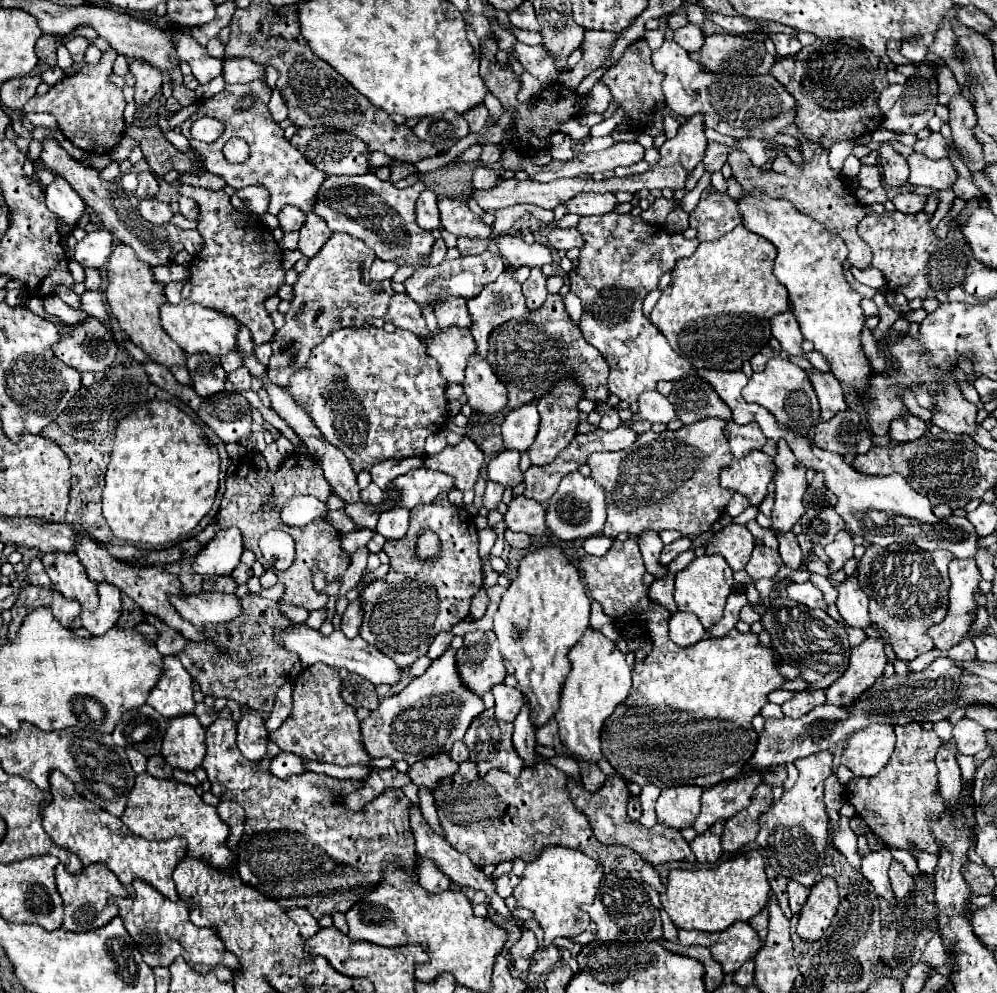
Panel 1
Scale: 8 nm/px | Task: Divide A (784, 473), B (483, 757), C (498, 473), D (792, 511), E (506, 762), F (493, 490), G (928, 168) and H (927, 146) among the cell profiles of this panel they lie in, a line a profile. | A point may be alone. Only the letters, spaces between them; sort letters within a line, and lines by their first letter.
A D
B E
C
F
G
H

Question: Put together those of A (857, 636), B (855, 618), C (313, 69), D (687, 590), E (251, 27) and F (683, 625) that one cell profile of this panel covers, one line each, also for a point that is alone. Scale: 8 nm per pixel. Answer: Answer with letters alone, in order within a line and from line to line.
A
B
C E
D
F

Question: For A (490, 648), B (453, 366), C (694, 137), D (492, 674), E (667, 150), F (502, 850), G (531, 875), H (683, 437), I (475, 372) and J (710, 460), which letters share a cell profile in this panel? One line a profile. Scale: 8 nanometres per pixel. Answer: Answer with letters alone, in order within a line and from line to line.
A D
B
C E
F
G
H J
I

